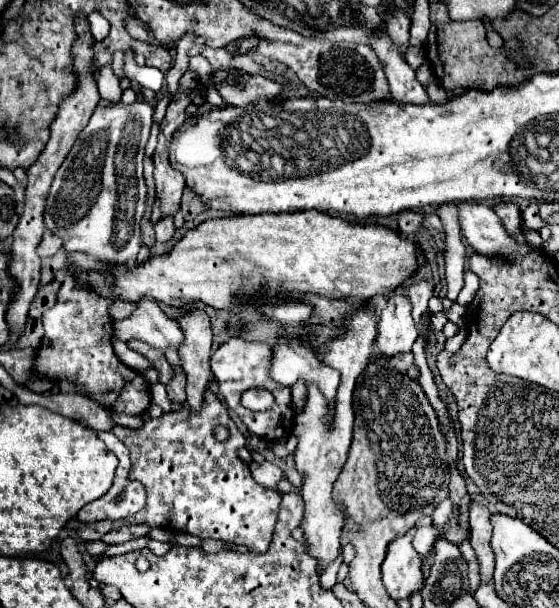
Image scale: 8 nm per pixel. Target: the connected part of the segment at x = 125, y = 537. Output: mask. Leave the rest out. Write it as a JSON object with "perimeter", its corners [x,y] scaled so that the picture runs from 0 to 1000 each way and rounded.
{"perimeter":[[[225,863],[215,867],[215,870],[200,870],[200,873],[193,873],[193,877],[182,883],[182,890],[193,893],[193,896],[200,896],[200,893],[225,893],[225,890],[233,890],[233,887],[240,887],[240,883],[236,883],[236,877],[229,873]]]}

